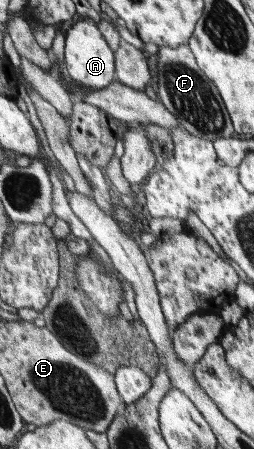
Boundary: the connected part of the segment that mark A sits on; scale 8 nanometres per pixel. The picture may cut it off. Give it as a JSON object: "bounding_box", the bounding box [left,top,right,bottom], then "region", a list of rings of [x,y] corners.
{"bounding_box":[65,17,116,90],"region":[[[90,17],[78,20],[65,33],[65,67],[70,79],[87,90],[104,89],[116,81],[116,56],[99,23]]]}

